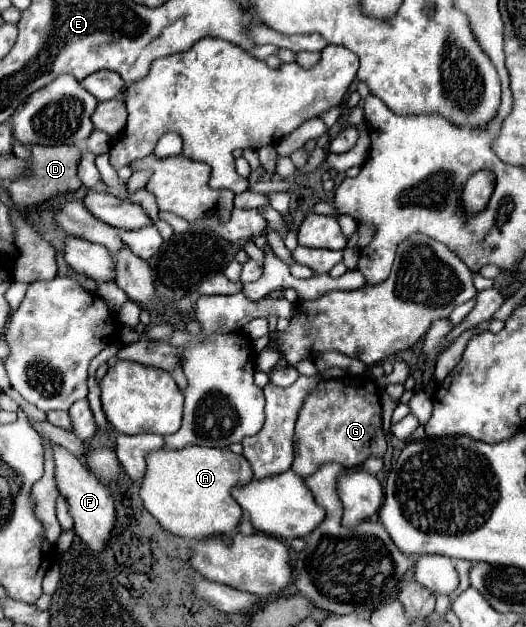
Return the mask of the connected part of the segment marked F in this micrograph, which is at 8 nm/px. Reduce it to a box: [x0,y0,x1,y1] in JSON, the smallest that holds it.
[50,441,116,551]

